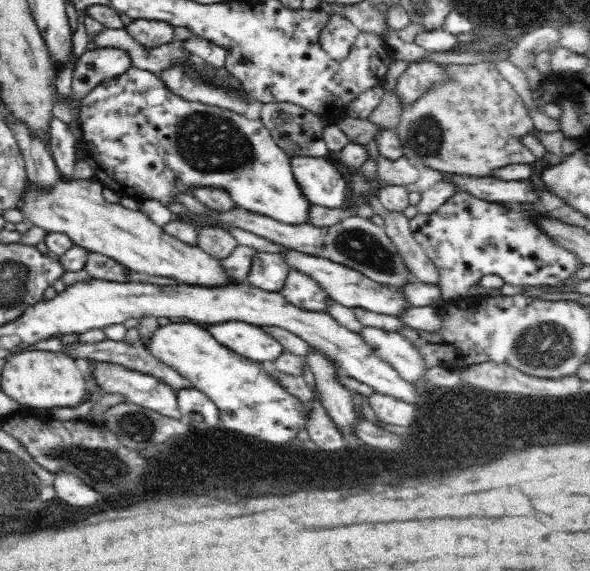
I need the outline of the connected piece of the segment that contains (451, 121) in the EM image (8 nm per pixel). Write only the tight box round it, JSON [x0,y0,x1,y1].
[395,61,537,178]

